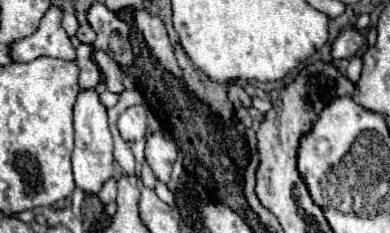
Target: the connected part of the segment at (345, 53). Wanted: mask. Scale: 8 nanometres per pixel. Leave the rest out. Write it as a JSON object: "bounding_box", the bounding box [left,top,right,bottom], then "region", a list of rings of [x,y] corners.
{"bounding_box":[332,29,366,59],"region":[[[346,29],[342,31],[336,41],[332,43],[332,57],[338,59],[348,59],[356,55],[356,51],[366,43],[366,39],[356,31],[356,29]]]}

